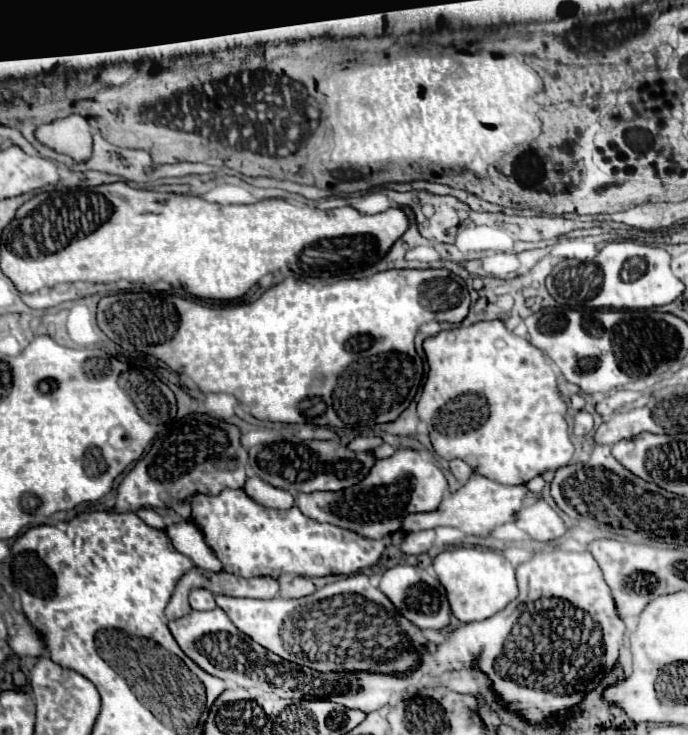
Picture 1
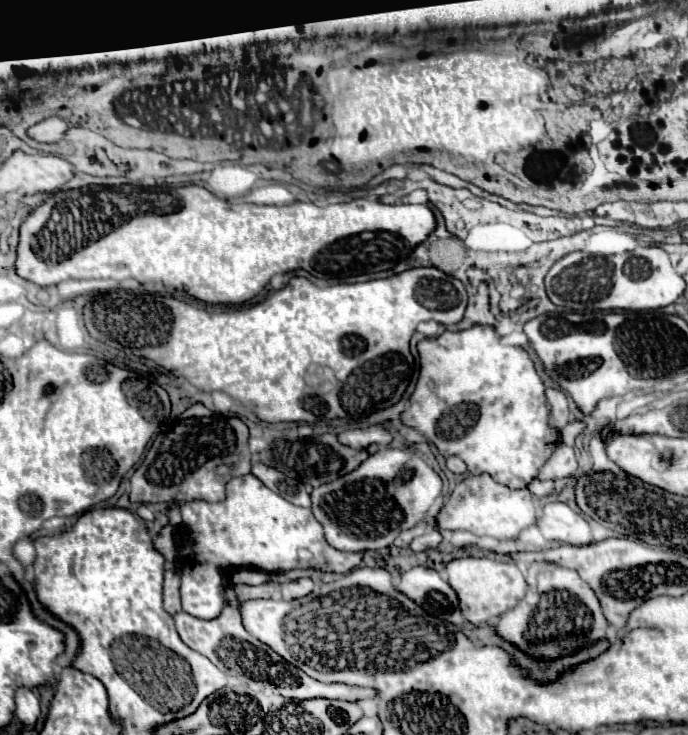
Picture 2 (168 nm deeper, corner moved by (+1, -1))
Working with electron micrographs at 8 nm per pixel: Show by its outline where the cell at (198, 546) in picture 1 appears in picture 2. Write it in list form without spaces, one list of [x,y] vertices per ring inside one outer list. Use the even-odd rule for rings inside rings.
[[[238,570],[232,574],[232,584],[250,584],[250,586],[256,586],[256,584],[264,584],[268,582],[270,576],[266,572],[260,572],[260,570]]]

